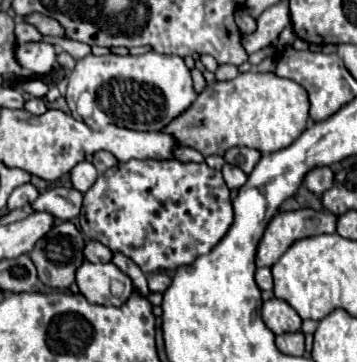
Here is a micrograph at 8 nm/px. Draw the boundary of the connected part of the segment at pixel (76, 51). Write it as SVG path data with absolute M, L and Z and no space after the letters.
M43 36L43 41L61 47L76 60L91 53L91 47L86 43L51 36Z

